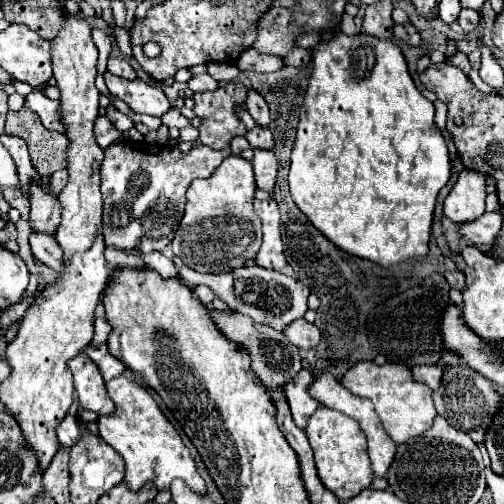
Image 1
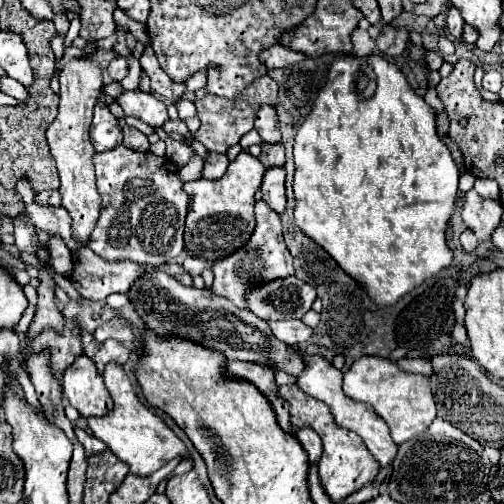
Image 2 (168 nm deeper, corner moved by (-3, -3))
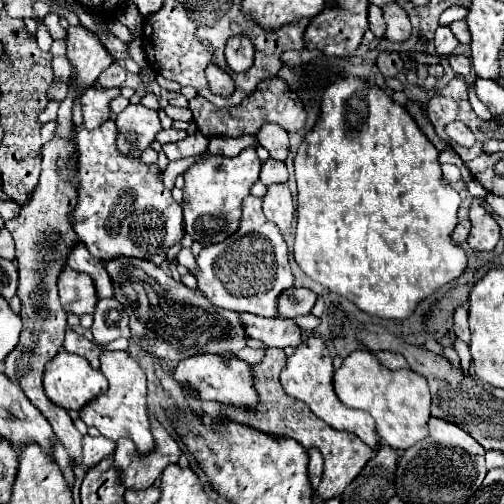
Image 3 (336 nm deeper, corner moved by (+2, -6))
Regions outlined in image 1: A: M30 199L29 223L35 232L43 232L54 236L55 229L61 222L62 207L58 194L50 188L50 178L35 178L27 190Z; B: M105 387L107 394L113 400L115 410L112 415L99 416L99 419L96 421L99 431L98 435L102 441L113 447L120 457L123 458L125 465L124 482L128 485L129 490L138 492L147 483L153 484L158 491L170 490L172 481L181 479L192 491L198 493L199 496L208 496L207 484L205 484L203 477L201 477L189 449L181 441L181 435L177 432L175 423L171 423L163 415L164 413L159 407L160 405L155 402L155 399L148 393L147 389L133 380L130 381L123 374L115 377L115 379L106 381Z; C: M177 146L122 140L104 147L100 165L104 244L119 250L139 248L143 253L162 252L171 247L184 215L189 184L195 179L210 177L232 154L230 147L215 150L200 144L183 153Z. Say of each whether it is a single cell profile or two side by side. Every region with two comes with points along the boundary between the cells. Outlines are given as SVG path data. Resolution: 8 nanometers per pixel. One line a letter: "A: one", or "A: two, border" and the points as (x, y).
A: one
B: one
C: one

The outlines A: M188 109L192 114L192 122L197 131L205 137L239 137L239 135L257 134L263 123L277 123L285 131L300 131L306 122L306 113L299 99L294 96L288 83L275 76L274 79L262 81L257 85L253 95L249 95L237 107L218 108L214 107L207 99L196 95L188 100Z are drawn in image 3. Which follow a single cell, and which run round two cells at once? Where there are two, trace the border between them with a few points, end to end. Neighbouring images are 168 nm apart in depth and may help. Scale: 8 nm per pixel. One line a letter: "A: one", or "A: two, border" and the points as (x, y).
A: one

